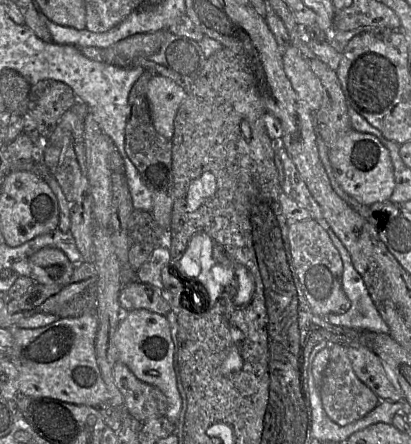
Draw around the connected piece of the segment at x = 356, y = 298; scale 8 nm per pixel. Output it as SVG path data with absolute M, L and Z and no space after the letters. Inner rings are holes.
M324 220L318 221L326 230L342 260L342 288L351 302L347 312L326 317L333 326L342 326L377 333L389 333L389 327L375 307L363 279L352 265L350 256L336 234Z

